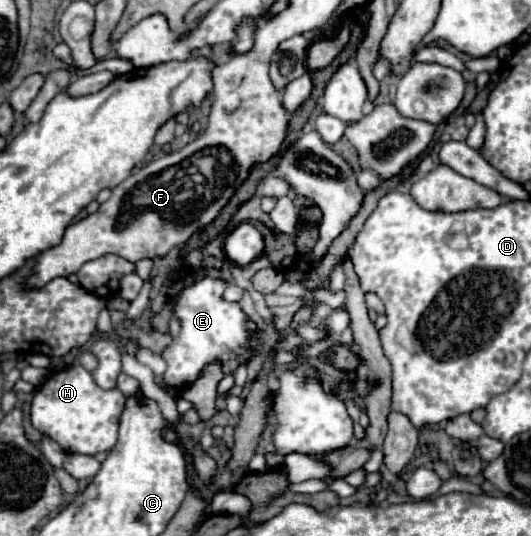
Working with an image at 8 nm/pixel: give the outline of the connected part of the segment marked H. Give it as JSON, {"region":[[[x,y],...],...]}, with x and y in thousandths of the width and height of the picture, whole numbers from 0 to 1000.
{"region":[[[151,679],[98,698],[60,743],[60,795],[105,821],[124,843],[185,847],[218,828],[222,791],[234,761],[234,735],[222,724],[188,728],[173,698]]]}

